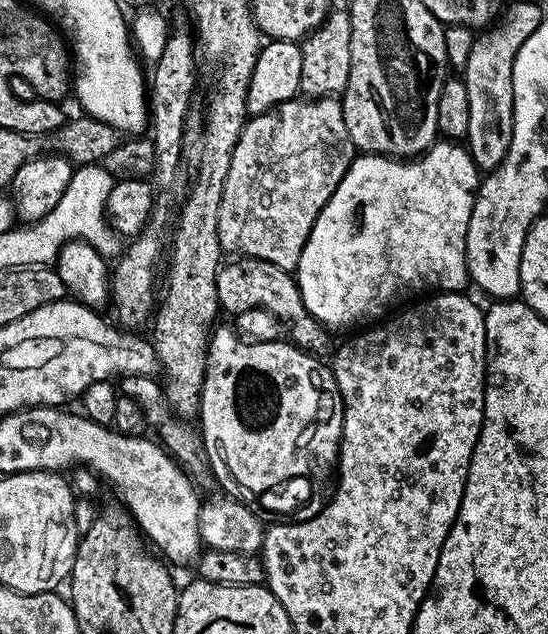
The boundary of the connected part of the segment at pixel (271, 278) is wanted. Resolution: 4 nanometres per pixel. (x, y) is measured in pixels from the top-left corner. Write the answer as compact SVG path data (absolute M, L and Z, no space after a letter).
M235 258L232 264L224 263L217 274L217 298L219 307L224 313L238 314L250 308L264 308L272 312L280 322L291 331L290 343L312 354L322 353L327 344L328 329L318 320L312 318L303 305L299 293L298 279L288 269L273 266L273 262L253 260L250 258Z

